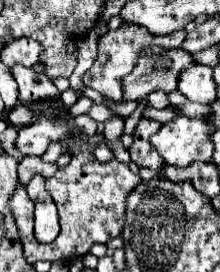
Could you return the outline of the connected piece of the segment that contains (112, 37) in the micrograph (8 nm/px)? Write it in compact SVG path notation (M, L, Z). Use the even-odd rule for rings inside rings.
M121 24L119 30L115 30L115 32L109 30L105 36L101 36L99 56L97 56L95 64L91 66L91 70L85 72L83 84L101 92L103 96L109 96L113 100L121 100L121 78L133 70L133 66L137 64L137 54L143 46L159 44L159 46L167 46L167 48L177 48L183 44L183 40L185 40L185 30L171 32L169 36L153 36L147 28L141 28L139 24Z

